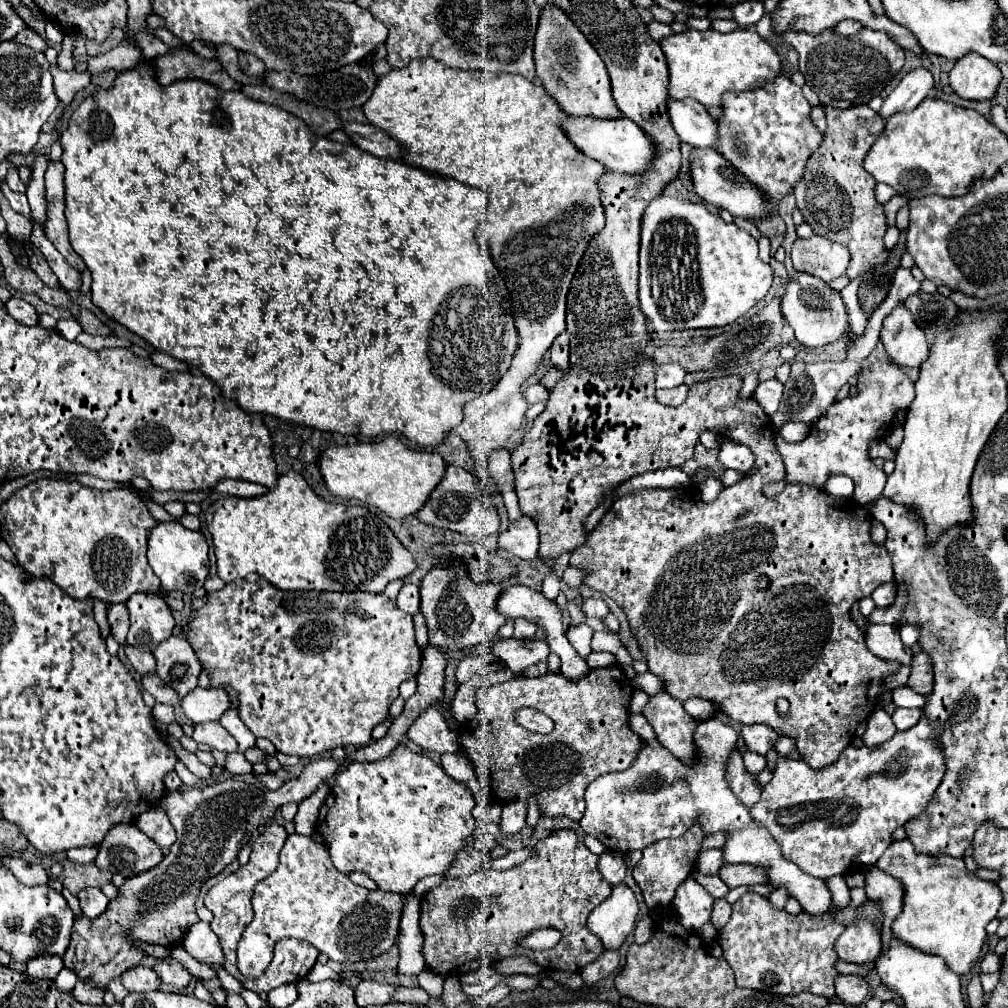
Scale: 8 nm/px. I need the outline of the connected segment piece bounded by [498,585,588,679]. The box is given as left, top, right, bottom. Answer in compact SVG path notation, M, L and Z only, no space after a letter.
M510 585L508 589L502 591L500 599L498 599L498 611L510 619L516 619L516 617L522 617L522 619L528 619L532 623L536 623L544 633L546 633L546 643L550 647L552 653L556 653L560 659L562 659L562 675L568 677L568 679L580 679L582 675L588 673L588 665L586 661L578 659L574 649L570 647L568 639L566 639L566 631L564 631L564 625L562 625L562 609L558 607L556 601L550 601L546 599L540 591L534 591L534 589L528 589L524 585Z

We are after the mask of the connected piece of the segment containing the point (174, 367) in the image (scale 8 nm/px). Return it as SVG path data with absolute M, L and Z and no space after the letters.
M156 351L156 353L152 353L152 361L154 361L156 365L164 367L166 371L180 371L180 373L184 373L184 371L190 371L190 367L188 367L186 363L180 363L180 361L172 359L170 355L166 355L166 353L162 353L162 351Z

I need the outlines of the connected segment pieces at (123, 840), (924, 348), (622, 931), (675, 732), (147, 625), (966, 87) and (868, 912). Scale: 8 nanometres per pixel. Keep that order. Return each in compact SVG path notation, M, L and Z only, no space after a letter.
M116 825L100 845L96 867L120 873L126 879L156 867L164 859L160 847L148 839L136 825Z
M898 303L892 313L884 319L880 341L886 353L898 365L920 367L928 357L928 341L924 331L912 321L912 313Z
M614 885L612 893L588 917L590 933L596 933L606 949L620 949L634 929L638 903L634 891L626 885Z
M668 693L654 695L644 709L644 717L654 727L656 737L664 747L682 761L692 761L692 753L696 753L692 731L696 731L698 721L684 711L680 701Z
M136 593L126 605L130 611L130 631L126 639L128 645L152 653L172 635L174 619L170 615L170 607L158 595Z
M968 53L958 59L948 75L954 93L972 101L992 101L996 97L1000 77L1002 73L996 63L978 53Z
M870 901L860 909L860 921L846 925L838 937L834 949L842 961L868 963L880 953L880 931L882 931L882 907L878 901Z

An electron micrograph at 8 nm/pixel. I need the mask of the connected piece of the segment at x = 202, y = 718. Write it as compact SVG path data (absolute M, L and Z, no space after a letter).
M196 687L182 699L182 709L192 723L220 721L220 717L230 709L230 697L224 689Z

